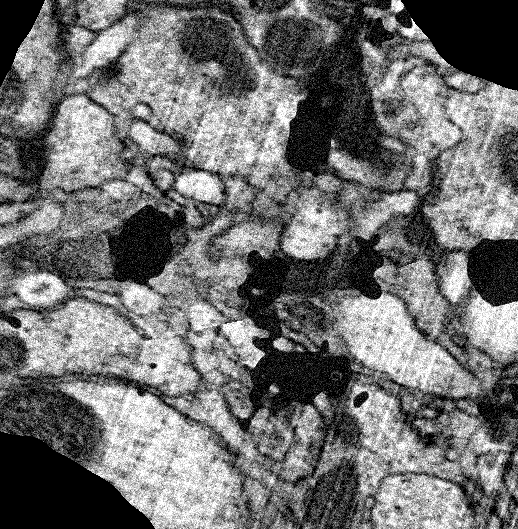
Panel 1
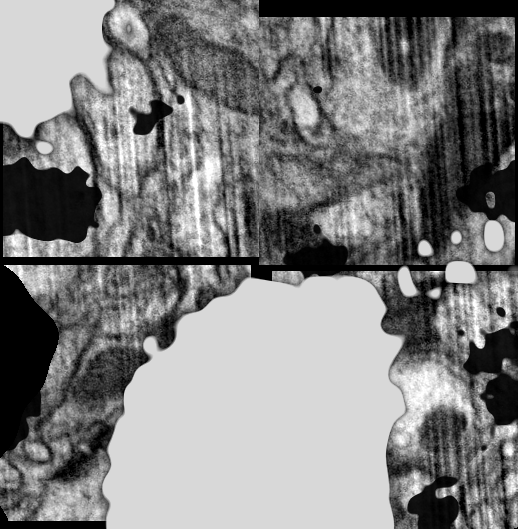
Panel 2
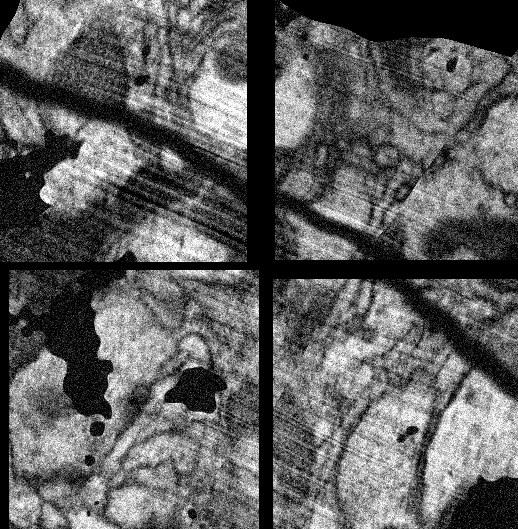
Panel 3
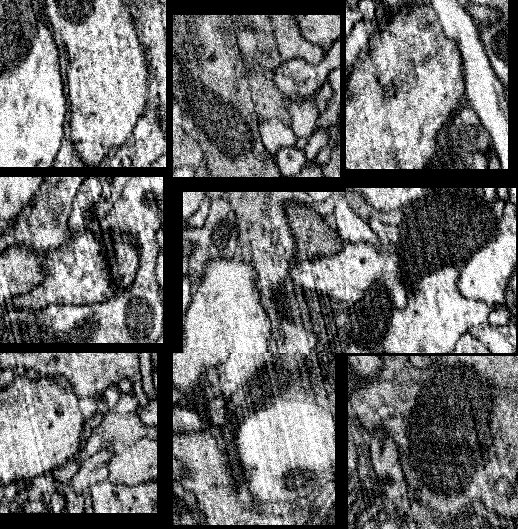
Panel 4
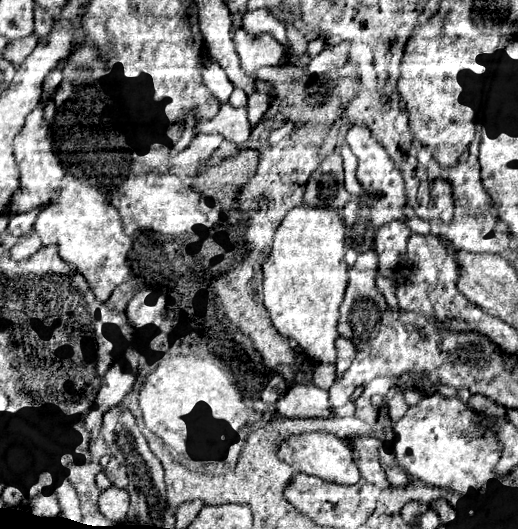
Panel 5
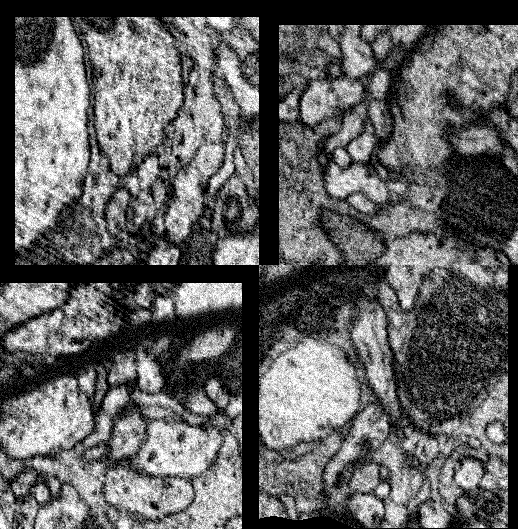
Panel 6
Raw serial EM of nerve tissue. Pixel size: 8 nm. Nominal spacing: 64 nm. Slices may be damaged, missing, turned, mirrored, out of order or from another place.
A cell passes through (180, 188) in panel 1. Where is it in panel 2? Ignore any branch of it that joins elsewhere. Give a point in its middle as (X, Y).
(308, 115)

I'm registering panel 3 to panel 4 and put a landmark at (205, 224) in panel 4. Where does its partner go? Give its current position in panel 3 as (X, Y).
(332, 327)

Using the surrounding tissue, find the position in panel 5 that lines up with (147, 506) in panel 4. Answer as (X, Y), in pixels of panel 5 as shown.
(317, 505)

